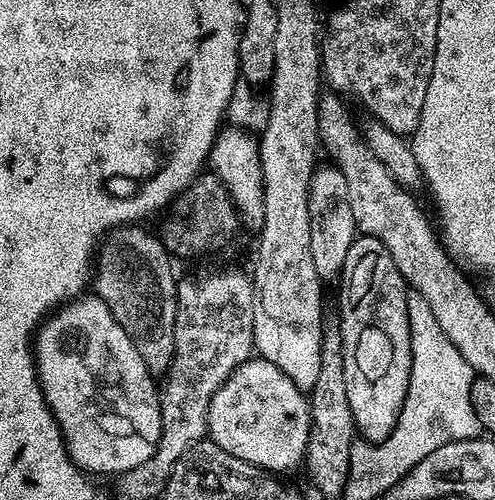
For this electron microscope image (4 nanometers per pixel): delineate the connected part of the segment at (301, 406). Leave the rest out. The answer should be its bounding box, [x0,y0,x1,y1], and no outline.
[207,357,311,473]

